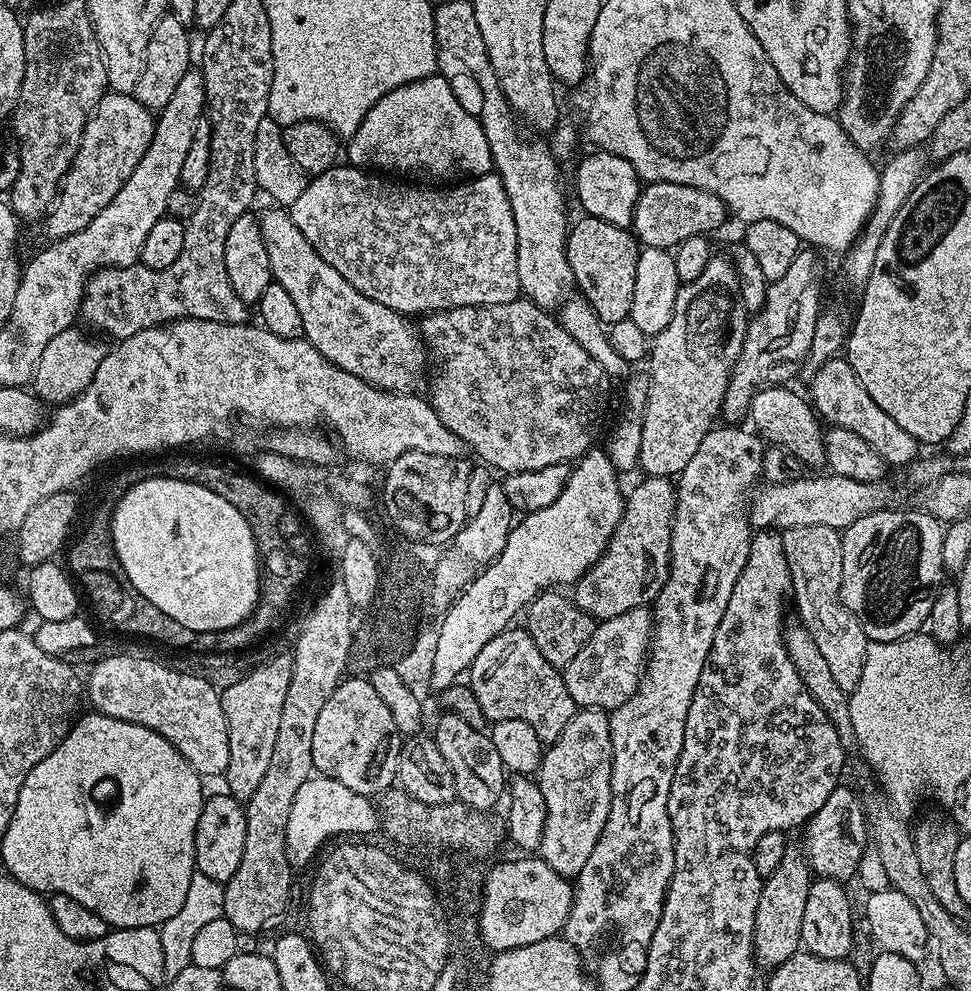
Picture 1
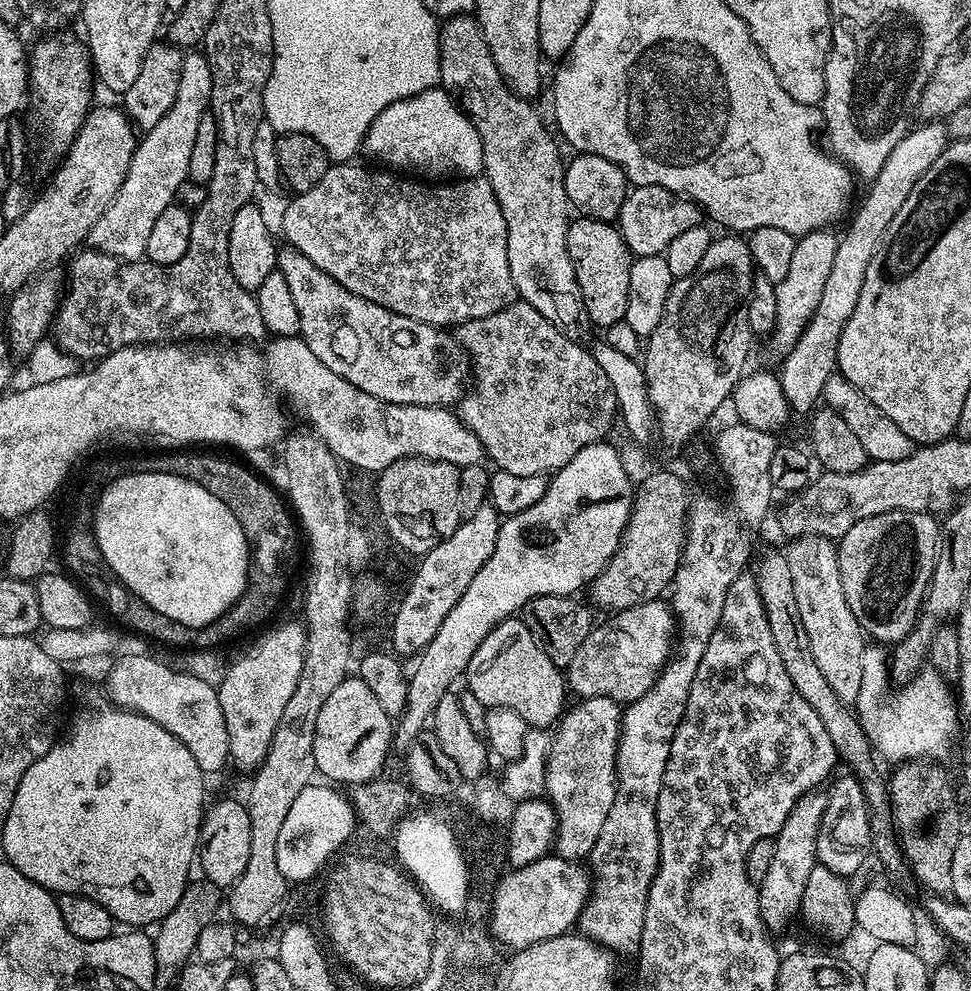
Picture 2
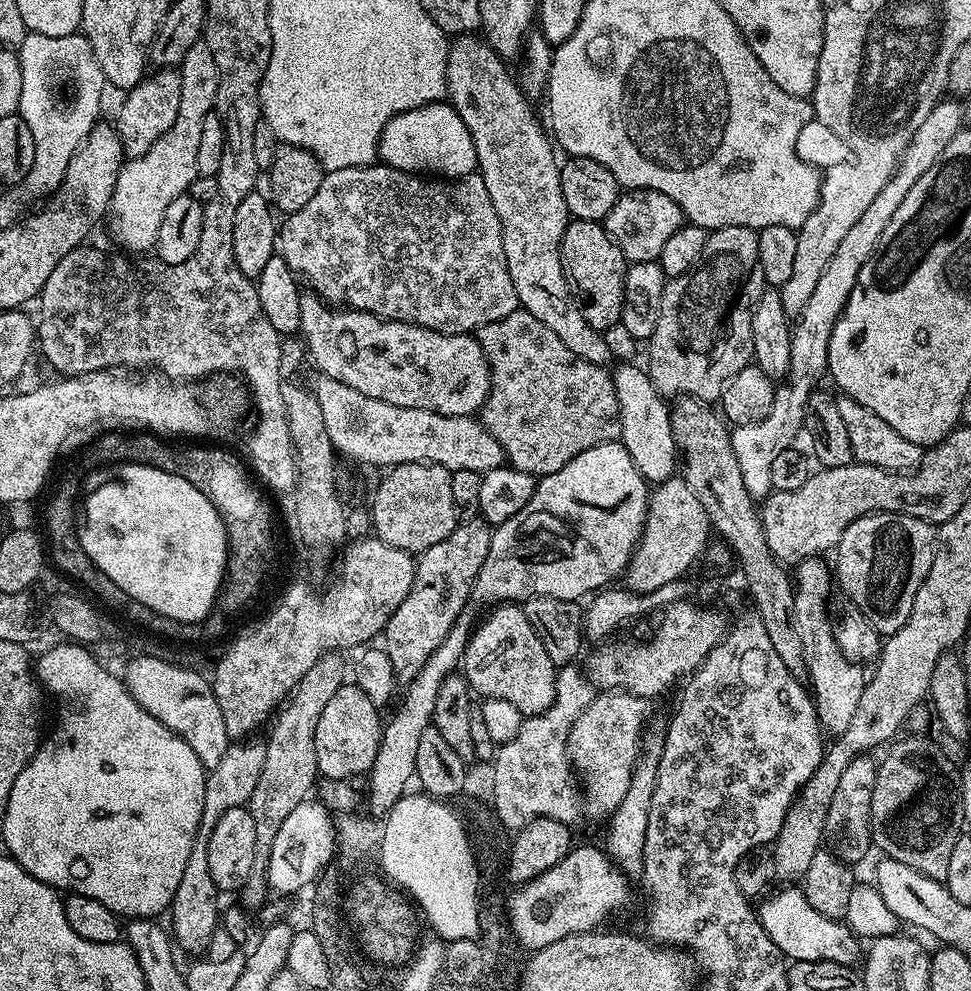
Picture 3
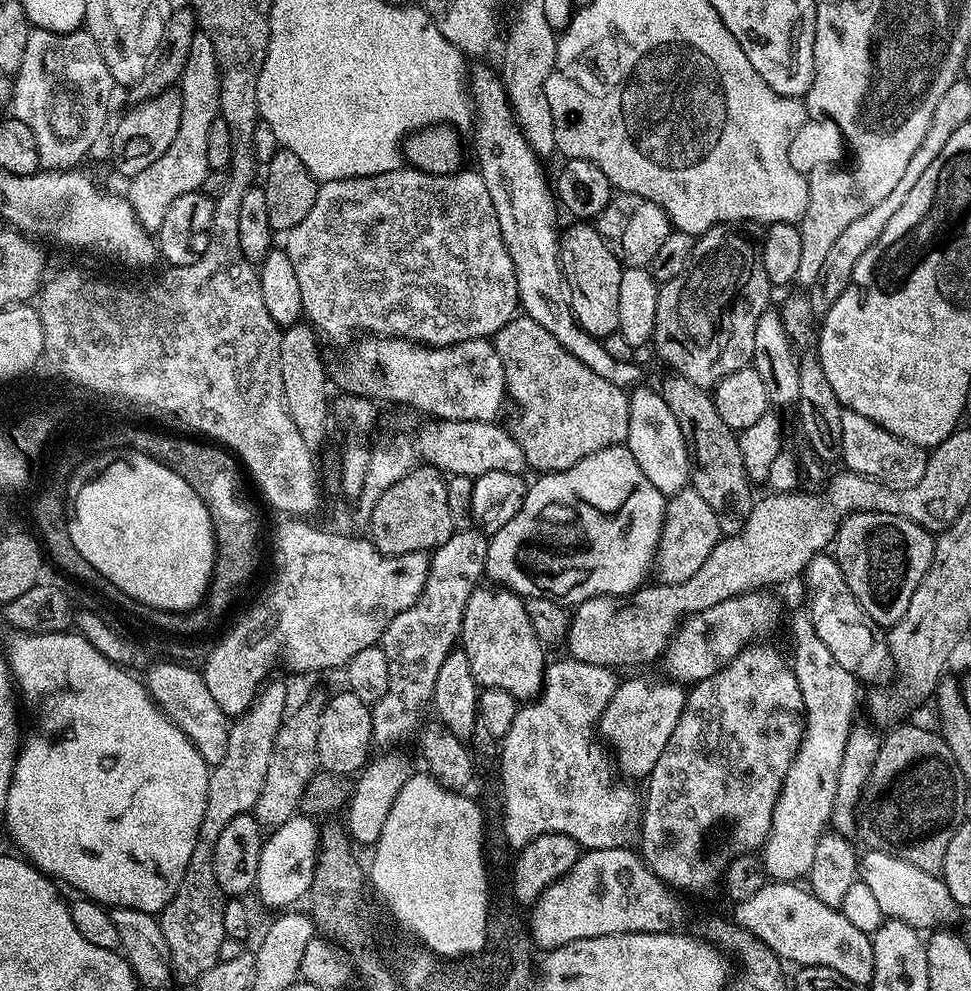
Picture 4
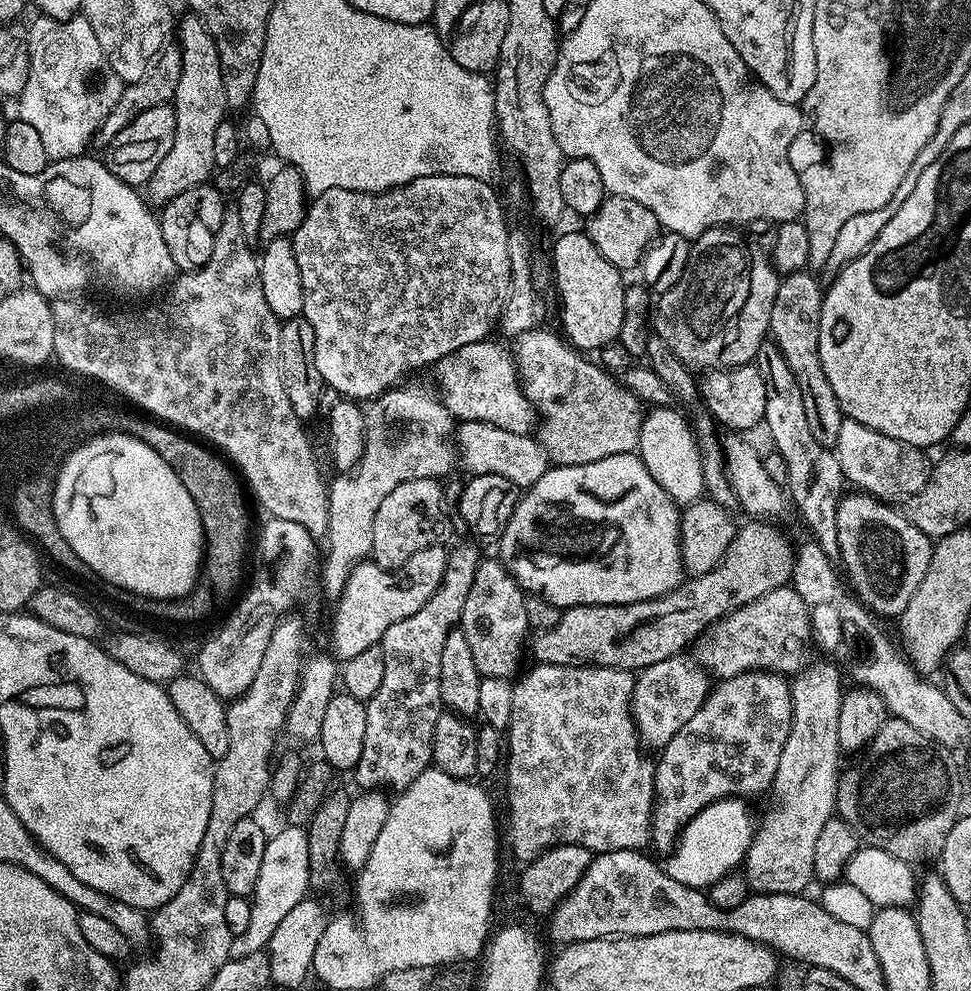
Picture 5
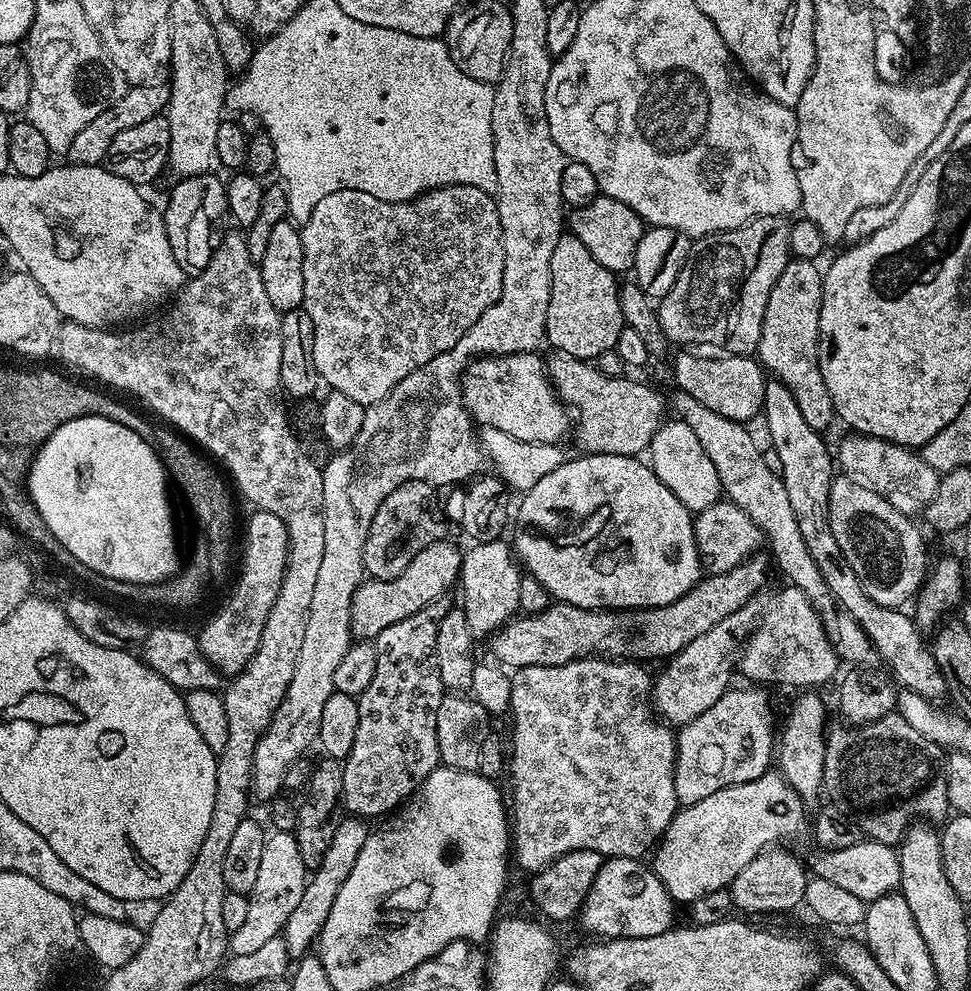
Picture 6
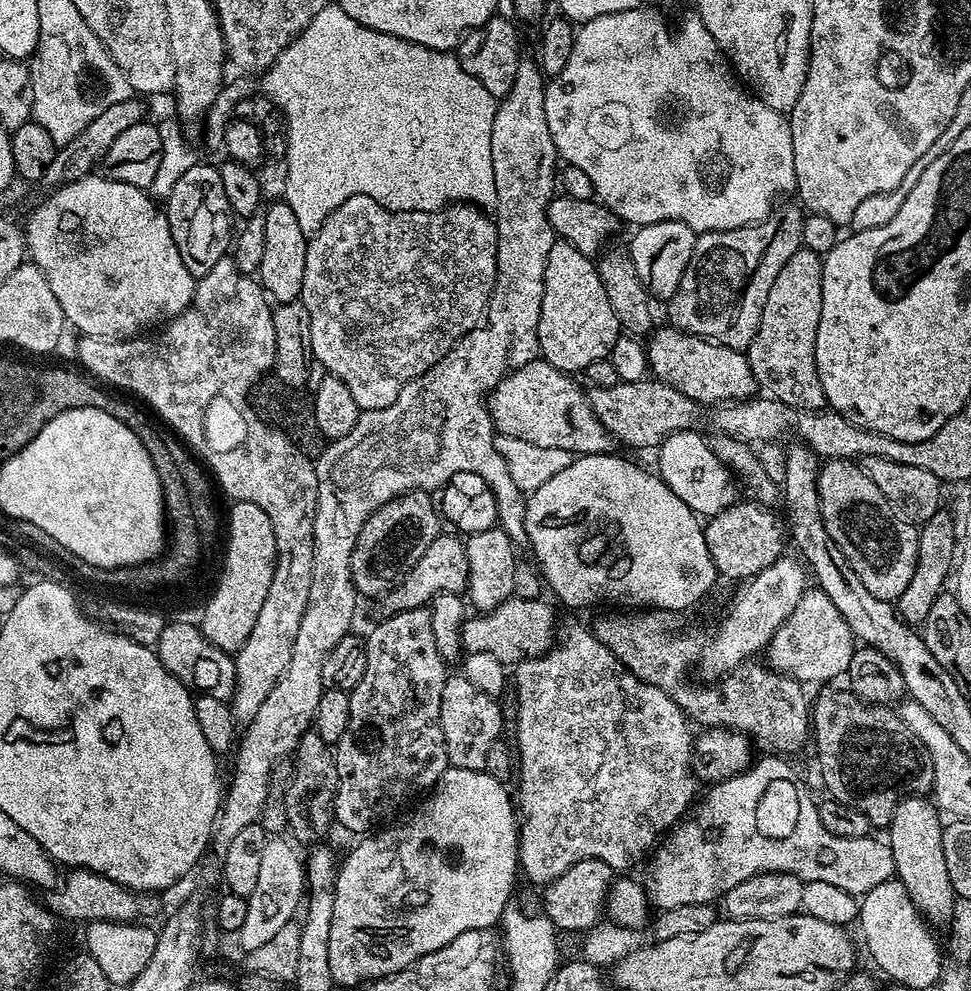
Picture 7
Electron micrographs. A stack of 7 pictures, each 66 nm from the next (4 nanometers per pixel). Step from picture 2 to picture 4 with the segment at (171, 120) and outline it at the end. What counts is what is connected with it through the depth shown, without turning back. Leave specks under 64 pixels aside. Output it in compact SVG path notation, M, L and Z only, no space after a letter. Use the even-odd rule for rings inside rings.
M198 34L190 42L190 58L186 58L178 91L182 98L182 122L178 122L174 142L170 142L170 148L158 158L158 162L150 162L142 174L127 181L126 199L136 211L144 229L153 234L159 233L166 219L166 210L170 210L174 198L187 192L201 191L210 170L206 162L206 141L210 126L220 114L220 67L214 46L210 46L210 38Z

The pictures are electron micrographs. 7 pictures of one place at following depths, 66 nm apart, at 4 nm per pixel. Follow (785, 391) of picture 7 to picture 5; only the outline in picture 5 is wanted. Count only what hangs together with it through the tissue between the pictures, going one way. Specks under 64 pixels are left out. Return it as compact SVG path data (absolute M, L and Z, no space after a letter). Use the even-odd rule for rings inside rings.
M811 271L791 272L781 279L778 294L774 294L774 310L770 310L771 343L782 350L782 358L786 358L786 366L794 373L798 386L802 389L802 402L806 405L806 419L810 421L810 430L814 438L822 446L835 449L838 442L838 426L842 426L845 415L838 406L838 398L834 398L834 390L826 378L826 370L822 370L822 358L818 354L818 334L822 318L822 302L825 289L812 276Z

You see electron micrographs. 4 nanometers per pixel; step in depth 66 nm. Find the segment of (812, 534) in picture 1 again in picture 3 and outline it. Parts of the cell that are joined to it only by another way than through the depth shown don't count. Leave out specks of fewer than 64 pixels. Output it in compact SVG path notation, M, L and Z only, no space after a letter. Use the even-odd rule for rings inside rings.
M811 556L795 565L794 611L798 614L798 630L802 632L802 646L806 650L806 680L814 697L816 717L825 733L839 734L845 732L850 726L850 718L854 718L854 710L861 701L866 683L866 673L861 665L844 657L836 641L833 621L828 621L828 599L832 596L832 588L834 592L834 572L829 561L827 564L824 560L827 559Z

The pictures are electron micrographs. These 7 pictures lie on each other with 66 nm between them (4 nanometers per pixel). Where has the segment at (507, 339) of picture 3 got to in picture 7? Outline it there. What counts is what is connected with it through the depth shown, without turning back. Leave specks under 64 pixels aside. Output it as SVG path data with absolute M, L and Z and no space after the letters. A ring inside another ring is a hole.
M655 378L638 382L622 380L618 386L593 387L588 392L588 401L598 422L606 426L610 435L621 445L629 444L632 448L655 449L670 434L691 429L698 411L696 401Z

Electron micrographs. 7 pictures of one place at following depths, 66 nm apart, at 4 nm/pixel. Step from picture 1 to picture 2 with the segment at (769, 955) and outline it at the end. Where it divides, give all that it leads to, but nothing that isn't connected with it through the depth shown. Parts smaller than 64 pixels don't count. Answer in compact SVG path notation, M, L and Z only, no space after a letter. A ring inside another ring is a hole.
M824 790L807 792L798 798L794 810L786 818L780 833L774 837L774 859L766 878L758 881L760 889L760 913L762 922L769 933L784 932L792 919L800 916L802 894L806 890L806 881L810 878L810 870L817 864L816 843L818 830L822 826L822 814L826 814L828 793Z

